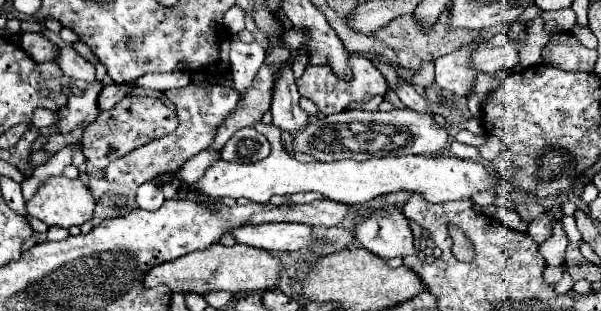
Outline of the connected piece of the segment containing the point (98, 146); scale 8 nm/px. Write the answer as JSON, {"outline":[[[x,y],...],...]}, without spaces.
{"outline":[[[124,96],[114,108],[102,110],[100,116],[84,130],[82,136],[82,152],[86,160],[96,166],[98,170],[104,170],[112,160],[126,156],[128,152],[150,144],[152,140],[158,140],[162,136],[168,136],[178,126],[176,114],[168,110],[160,98],[154,96]]]}

